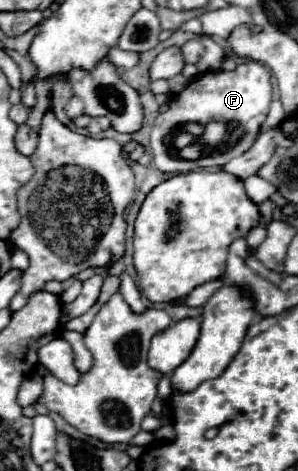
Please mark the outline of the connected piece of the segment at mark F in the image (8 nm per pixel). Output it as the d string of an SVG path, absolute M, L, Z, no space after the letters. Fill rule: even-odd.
M242 61L232 71L202 73L198 79L190 81L184 87L184 91L180 91L178 95L174 95L170 99L166 113L160 113L156 117L156 121L152 125L152 133L150 133L150 151L152 151L152 157L154 157L154 167L164 171L164 173L190 173L190 171L196 171L196 169L222 169L230 159L246 153L254 145L254 141L256 141L256 137L258 137L258 133L260 133L260 129L266 121L270 101L272 101L270 73L258 61ZM190 121L196 121L196 123L202 123L202 125L206 125L210 121L224 121L224 123L236 121L244 129L244 137L238 141L238 147L232 147L230 151L226 151L222 155L200 157L196 161L170 157L168 147L164 143L164 137L172 129L176 129L178 125L184 125L184 123L190 123Z

